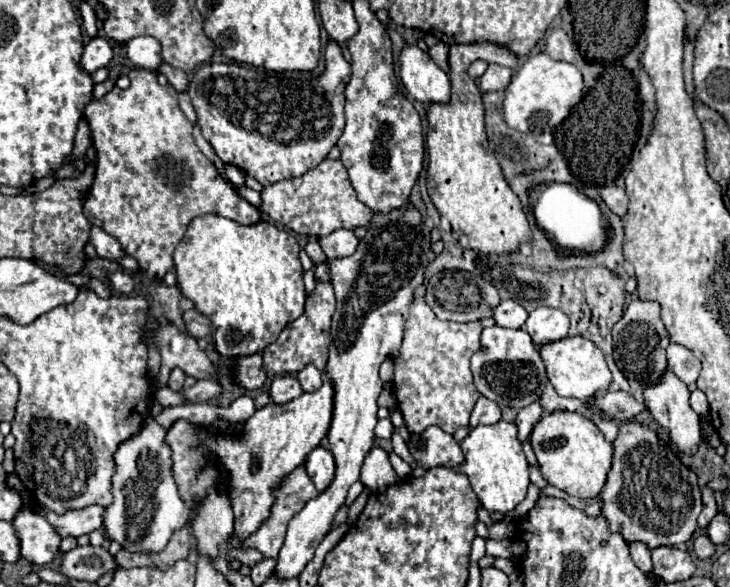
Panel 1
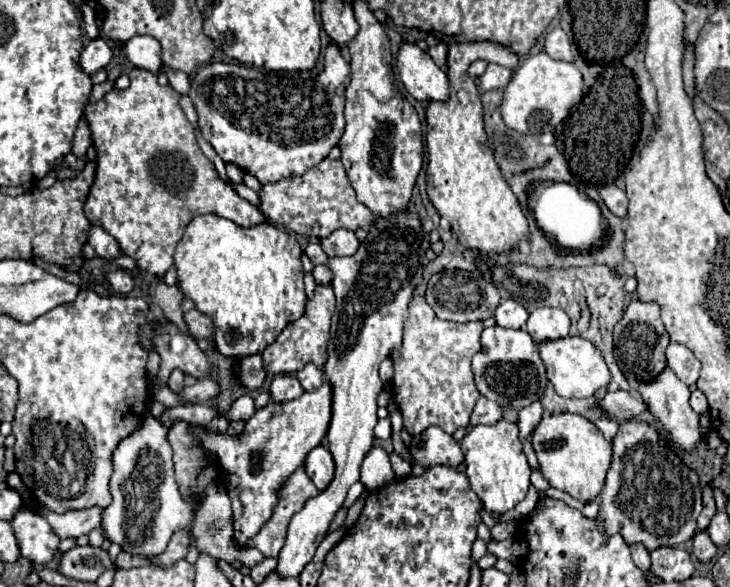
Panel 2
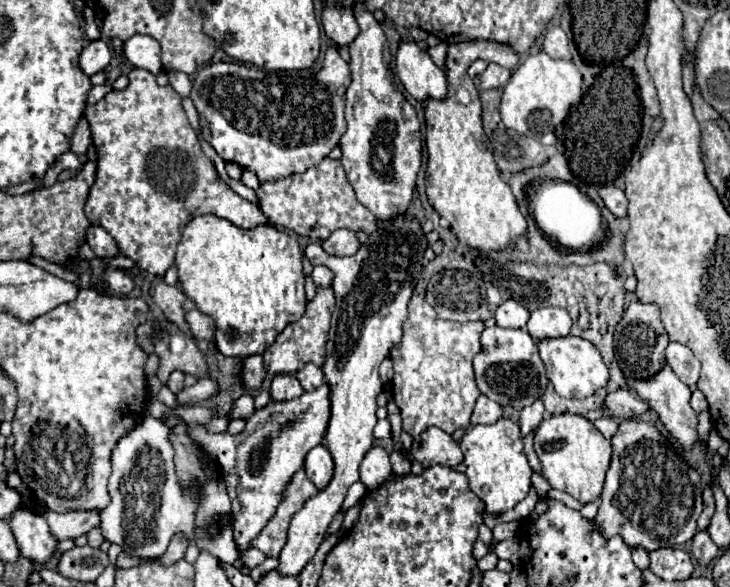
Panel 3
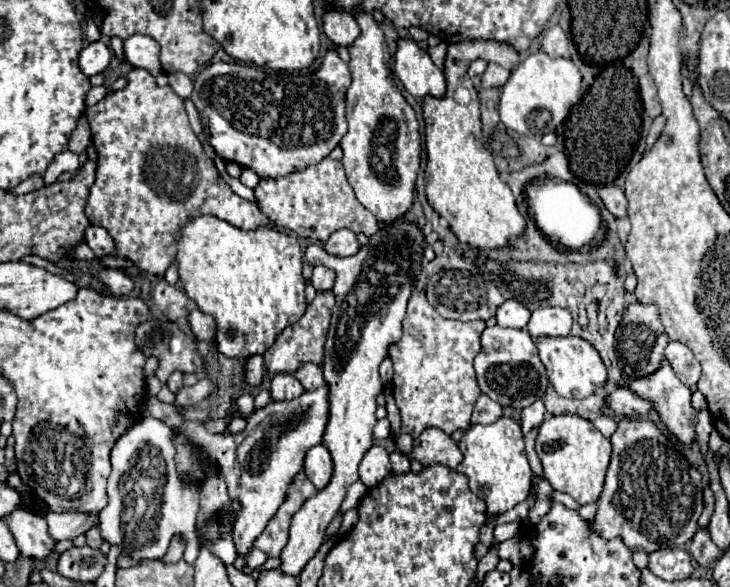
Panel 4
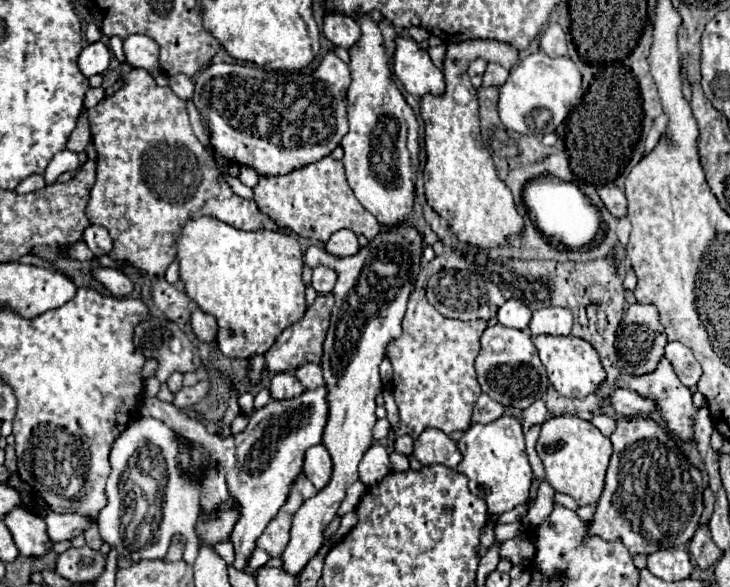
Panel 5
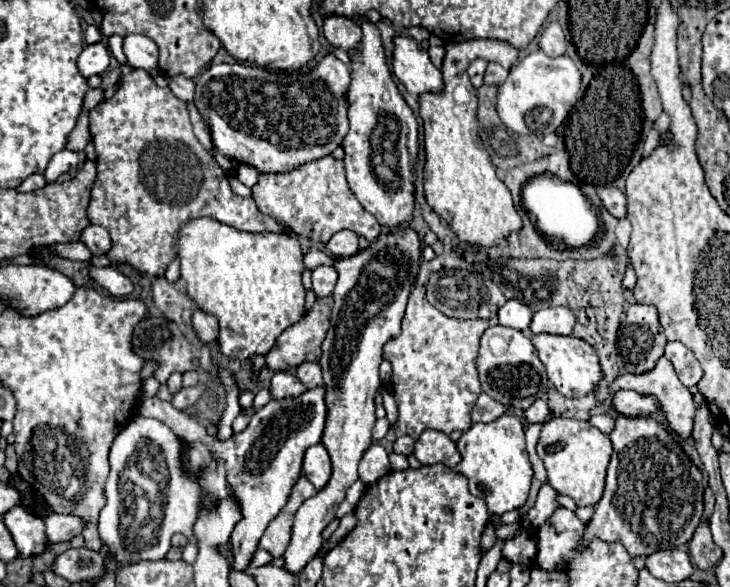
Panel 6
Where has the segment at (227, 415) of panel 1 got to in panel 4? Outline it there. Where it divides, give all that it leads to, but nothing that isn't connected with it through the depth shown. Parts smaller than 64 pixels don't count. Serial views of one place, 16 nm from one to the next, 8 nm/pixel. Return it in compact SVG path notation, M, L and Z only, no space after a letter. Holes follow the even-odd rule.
M242 394L236 404L238 404L238 416L250 416L254 412L254 398L250 394Z

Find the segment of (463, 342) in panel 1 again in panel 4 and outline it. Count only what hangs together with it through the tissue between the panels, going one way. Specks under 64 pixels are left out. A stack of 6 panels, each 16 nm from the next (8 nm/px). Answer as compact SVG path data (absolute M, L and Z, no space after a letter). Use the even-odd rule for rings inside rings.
M422 290L412 292L404 318L404 334L388 348L388 358L394 364L392 394L402 418L400 434L416 438L426 428L440 428L452 434L454 430L466 430L470 426L472 408L482 394L476 384L472 360L480 352L484 328L484 320L446 320L428 304Z

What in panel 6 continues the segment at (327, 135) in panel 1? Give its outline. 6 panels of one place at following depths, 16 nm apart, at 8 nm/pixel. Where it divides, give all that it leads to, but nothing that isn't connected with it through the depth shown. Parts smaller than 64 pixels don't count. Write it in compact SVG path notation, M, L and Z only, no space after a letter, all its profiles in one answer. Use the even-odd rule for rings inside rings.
M326 54L310 72L272 72L266 68L254 68L254 66L244 66L244 64L212 64L210 68L206 68L198 78L196 78L196 94L194 94L194 104L202 114L202 120L206 122L206 126L210 128L214 146L218 148L218 152L222 152L224 156L236 160L236 162L244 162L254 166L258 172L286 172L292 166L300 166L304 162L312 162L318 160L322 156L332 154L344 140L344 136L348 134L348 86L350 86L350 68L346 64L342 64L338 58L334 58L332 54Z

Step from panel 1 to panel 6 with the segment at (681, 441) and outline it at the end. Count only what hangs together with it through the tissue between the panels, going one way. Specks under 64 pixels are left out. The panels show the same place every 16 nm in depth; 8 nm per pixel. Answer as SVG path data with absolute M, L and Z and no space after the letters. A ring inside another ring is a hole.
M664 356L656 362L656 368L652 368L652 372L644 372L644 374L622 374L620 378L614 380L614 384L611 384L610 387L613 391L626 389L640 392L640 394L652 394L652 396L656 396L658 402L660 402L660 406L662 406L662 412L664 412L664 416L666 416L666 420L670 424L670 428L676 430L682 438L688 438L692 434L692 422L694 422L694 412L696 412L692 394L678 380L672 362L666 360Z

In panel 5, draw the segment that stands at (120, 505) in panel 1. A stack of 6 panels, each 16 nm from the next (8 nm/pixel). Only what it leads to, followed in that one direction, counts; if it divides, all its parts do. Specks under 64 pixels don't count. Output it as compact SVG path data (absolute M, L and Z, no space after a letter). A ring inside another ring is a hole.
M134 418L124 432L114 440L110 450L110 466L112 472L106 482L106 498L108 504L100 510L98 530L102 542L106 542L112 550L118 552L118 560L162 560L170 548L170 540L174 534L184 534L188 540L186 562L194 564L198 556L196 536L192 532L192 524L198 520L200 512L200 484L196 480L188 480L178 466L178 438L176 434L156 418Z

